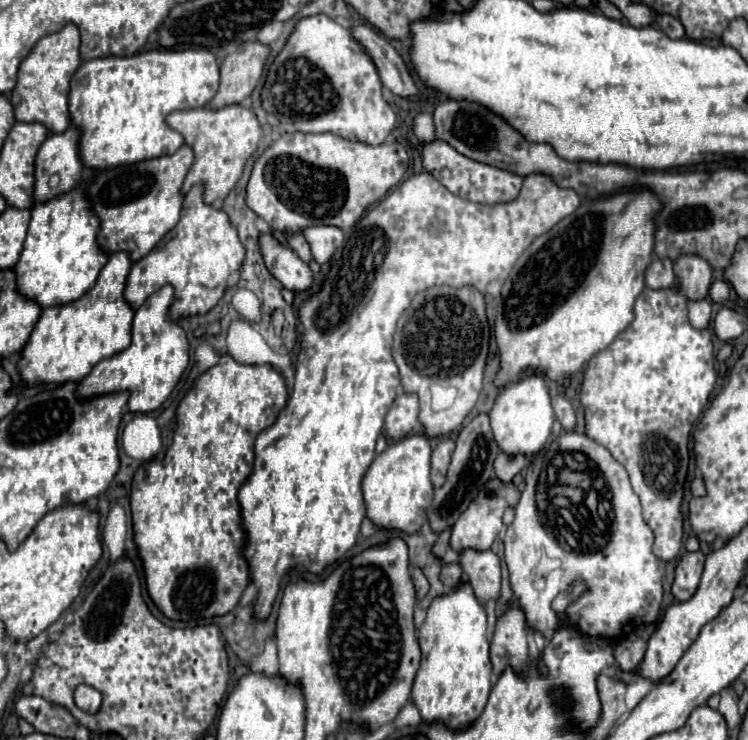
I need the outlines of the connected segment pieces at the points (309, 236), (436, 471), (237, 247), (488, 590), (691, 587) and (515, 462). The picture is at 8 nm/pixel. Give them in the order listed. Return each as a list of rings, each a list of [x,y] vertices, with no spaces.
[[[334,225],[308,227],[304,229],[304,237],[310,245],[314,261],[318,263],[329,262],[334,256],[334,251],[344,245],[344,233],[340,227]]]
[[[442,437],[432,453],[432,483],[436,489],[442,487],[446,481],[446,471],[448,471],[454,447],[456,443],[452,437]]]
[[[194,185],[184,195],[184,205],[178,225],[146,257],[136,261],[128,273],[124,299],[132,309],[138,309],[150,293],[164,285],[174,287],[174,301],[170,305],[170,319],[208,313],[224,295],[228,277],[240,269],[244,261],[244,247],[240,245],[236,229],[232,229],[228,215],[214,209],[202,199],[202,185]]]
[[[464,549],[458,555],[458,563],[464,571],[464,577],[472,585],[480,601],[498,599],[500,595],[500,559],[488,551]]]
[[[702,551],[686,553],[680,559],[680,563],[676,565],[676,577],[672,583],[672,593],[678,601],[688,601],[696,593],[702,577],[702,565],[704,565]]]
[[[500,453],[494,461],[494,469],[496,469],[496,477],[500,477],[502,481],[512,481],[512,477],[516,473],[520,473],[526,467],[528,459],[524,455],[508,455],[508,453]]]

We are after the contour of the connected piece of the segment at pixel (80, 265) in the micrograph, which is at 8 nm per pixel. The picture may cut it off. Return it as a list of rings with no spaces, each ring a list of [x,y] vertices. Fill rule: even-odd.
[[[84,185],[52,201],[32,207],[32,219],[20,261],[14,267],[16,289],[22,297],[38,303],[42,309],[66,305],[92,289],[108,255],[96,243],[98,217],[84,201]]]

